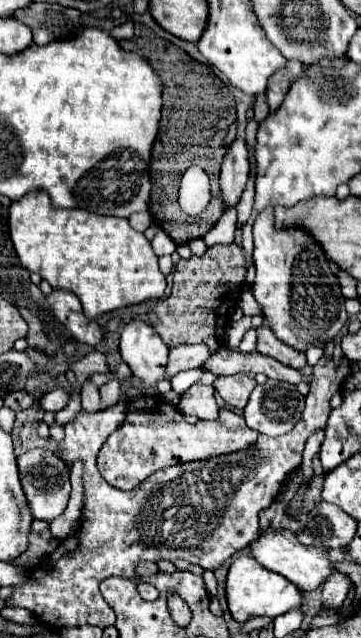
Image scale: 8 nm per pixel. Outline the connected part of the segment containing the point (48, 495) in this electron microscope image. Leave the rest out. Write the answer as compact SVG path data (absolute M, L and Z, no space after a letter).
M31 449L27 453L23 453L21 457L17 457L19 463L19 477L21 477L21 485L27 497L27 503L31 507L31 515L35 519L43 519L43 521L53 521L55 517L59 517L69 501L69 469L67 465L53 453L53 451L45 451L45 449Z

